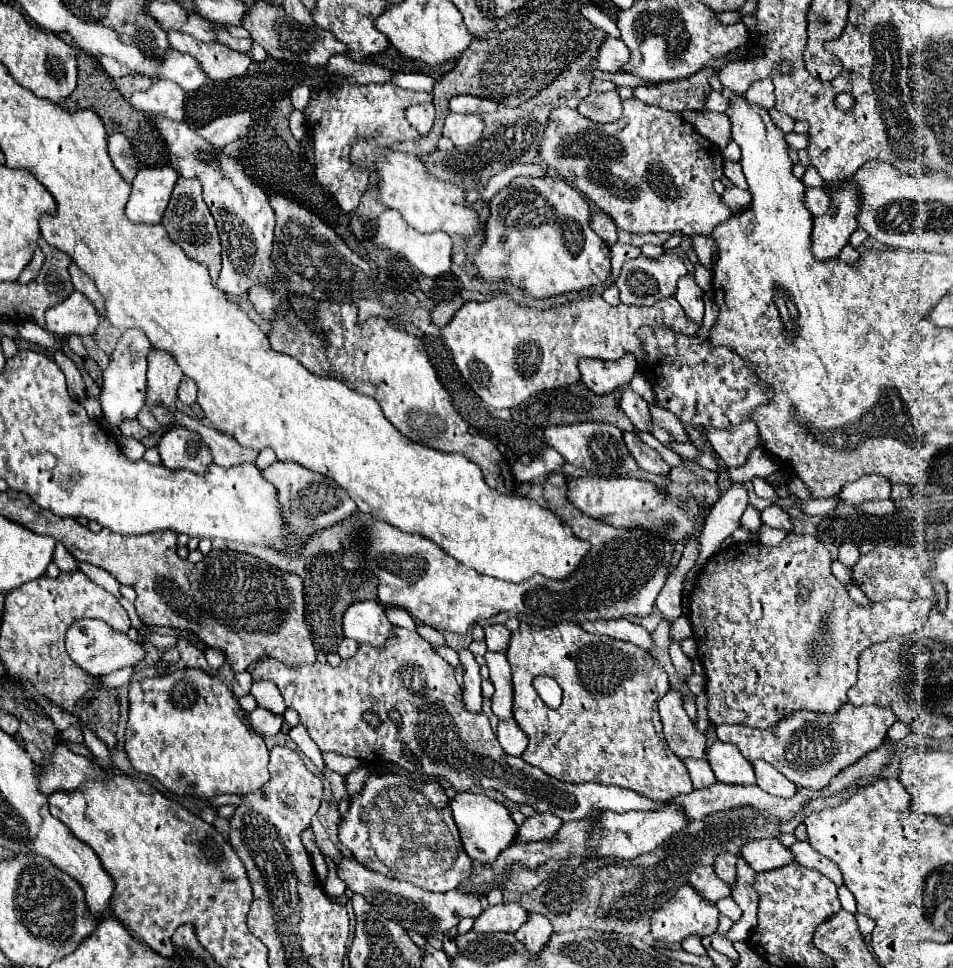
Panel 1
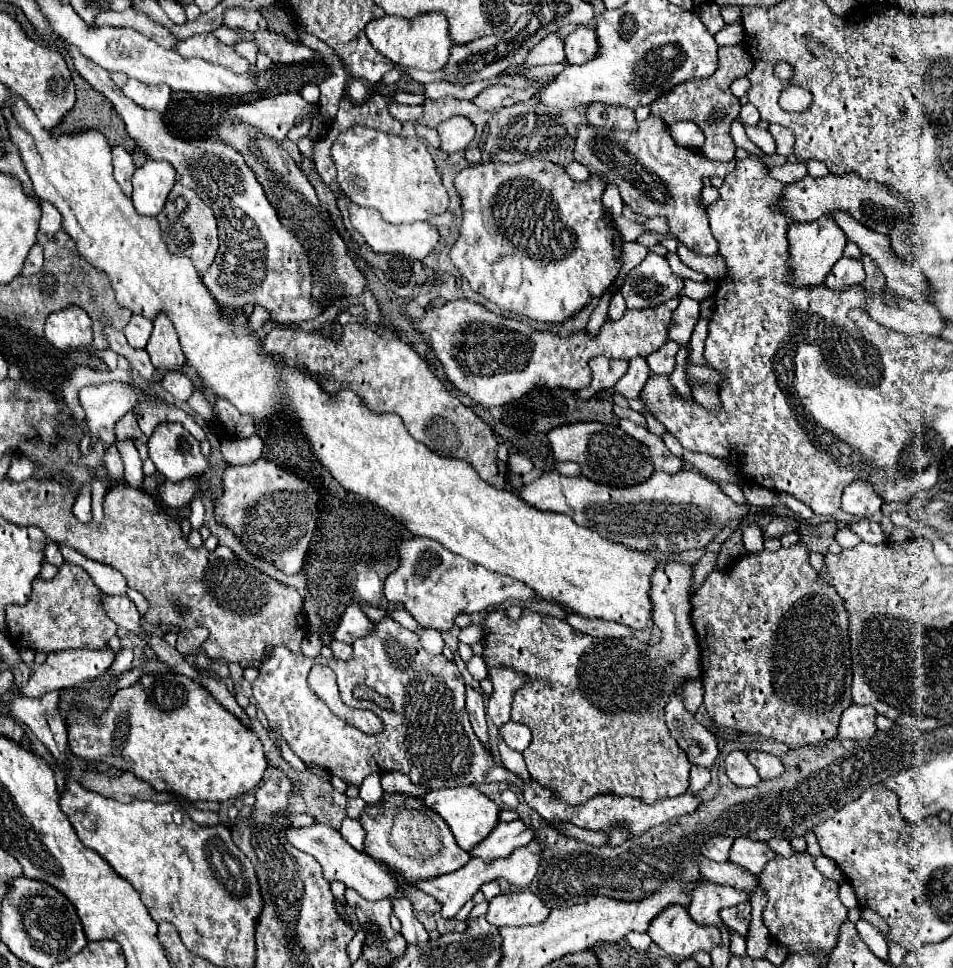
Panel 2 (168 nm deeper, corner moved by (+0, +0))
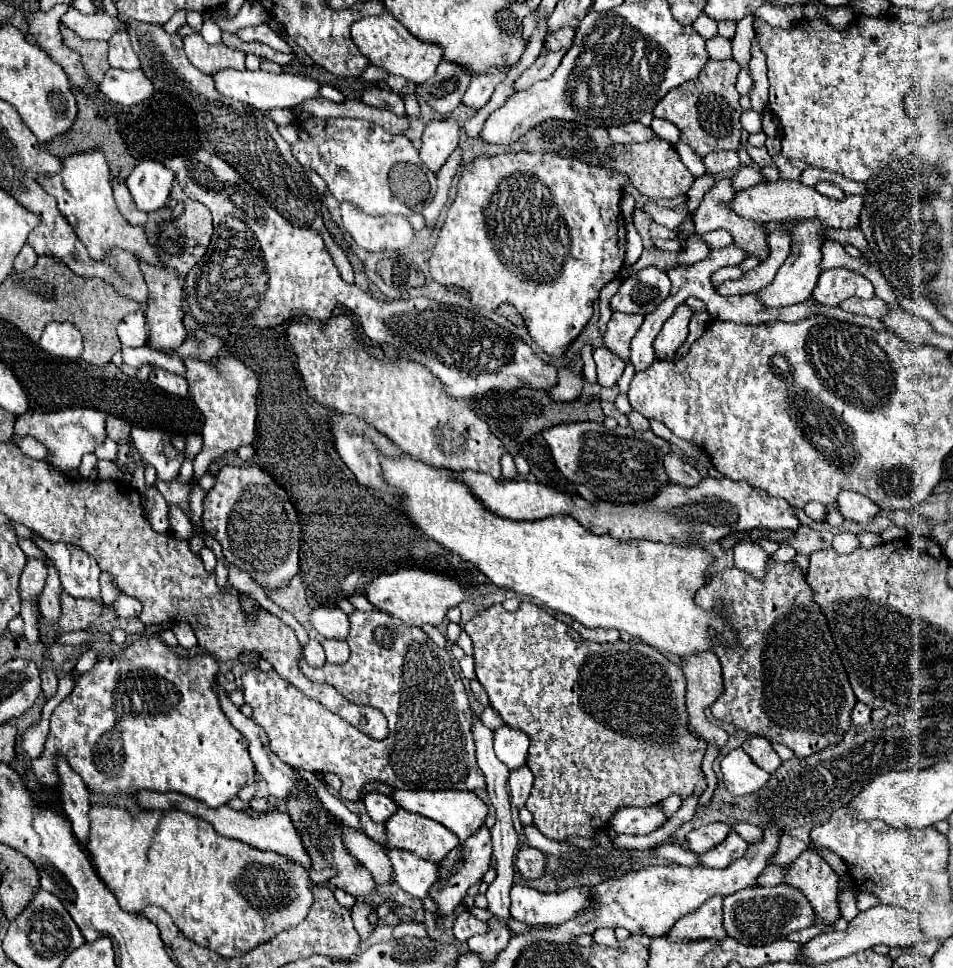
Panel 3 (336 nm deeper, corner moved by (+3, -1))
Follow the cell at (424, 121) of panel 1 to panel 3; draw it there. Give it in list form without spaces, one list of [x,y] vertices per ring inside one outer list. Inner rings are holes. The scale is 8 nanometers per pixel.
[[[368,90],[368,92],[362,94],[362,100],[368,106],[376,106],[376,108],[382,108],[382,110],[392,110],[394,114],[406,116],[404,102],[398,94],[392,94],[392,92],[386,92],[386,90]]]

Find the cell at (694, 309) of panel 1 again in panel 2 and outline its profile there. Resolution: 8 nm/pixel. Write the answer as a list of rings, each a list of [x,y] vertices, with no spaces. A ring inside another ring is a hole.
[[[681,297],[681,303],[675,309],[671,321],[673,323],[667,329],[669,339],[677,341],[679,345],[687,345],[689,337],[693,333],[693,327],[699,321],[699,301],[689,299],[689,297]]]

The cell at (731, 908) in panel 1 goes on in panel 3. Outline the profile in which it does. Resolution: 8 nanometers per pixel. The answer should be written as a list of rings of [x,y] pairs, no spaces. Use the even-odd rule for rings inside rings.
[[[778,884],[772,888],[748,888],[724,898],[724,928],[728,936],[750,946],[776,942],[794,930],[810,926],[812,920],[814,912],[808,900],[798,890],[792,890],[786,884]]]

